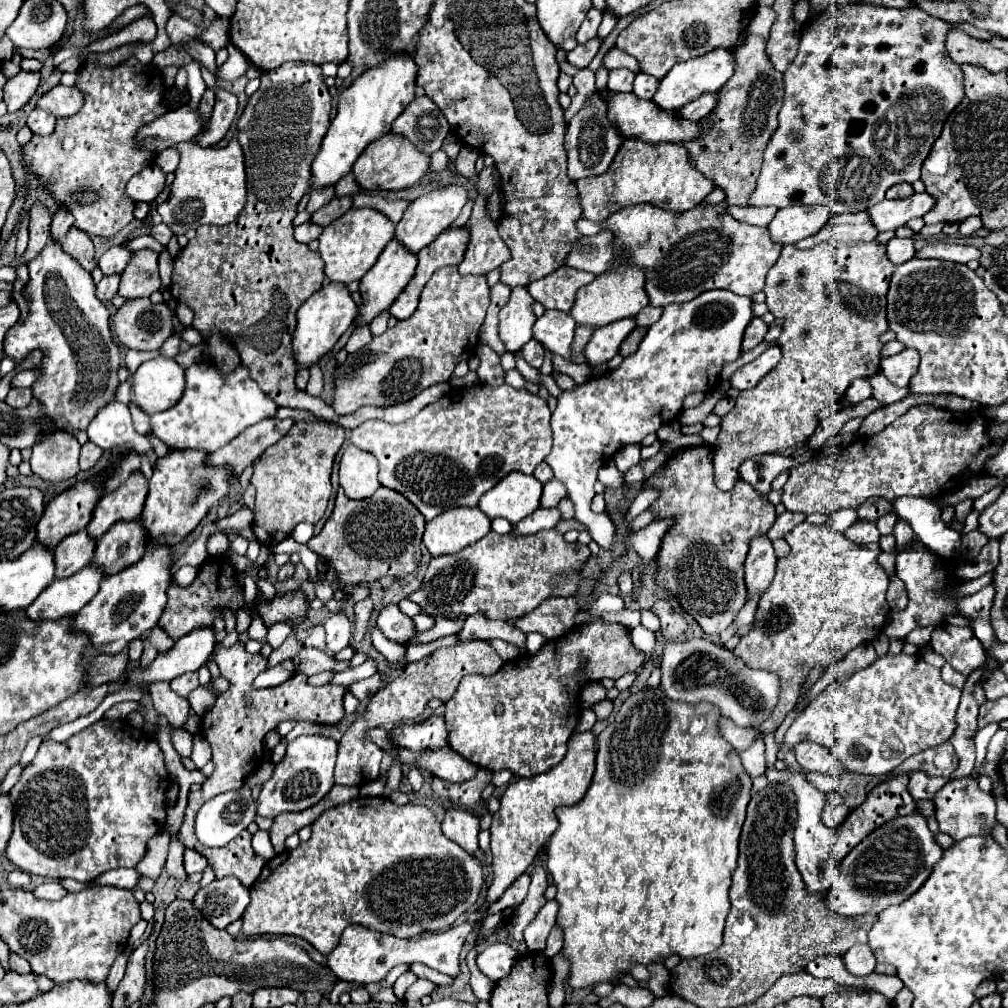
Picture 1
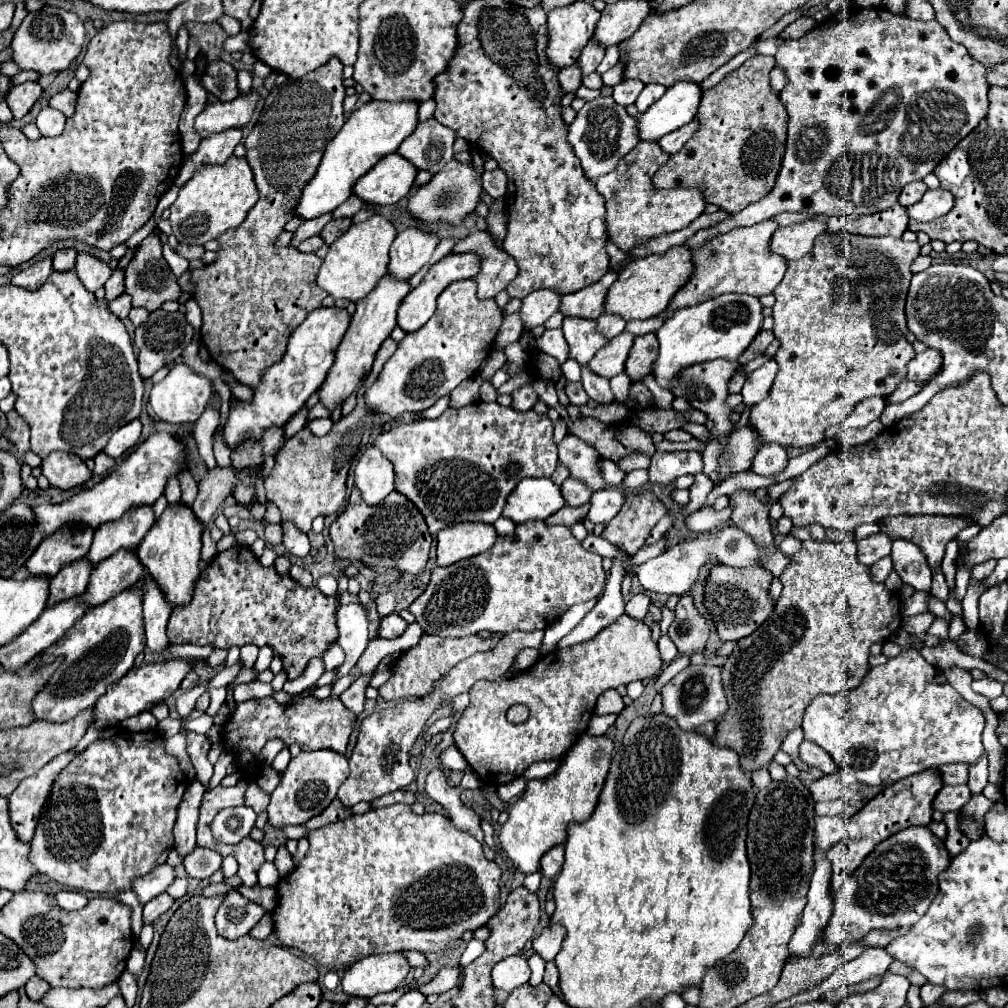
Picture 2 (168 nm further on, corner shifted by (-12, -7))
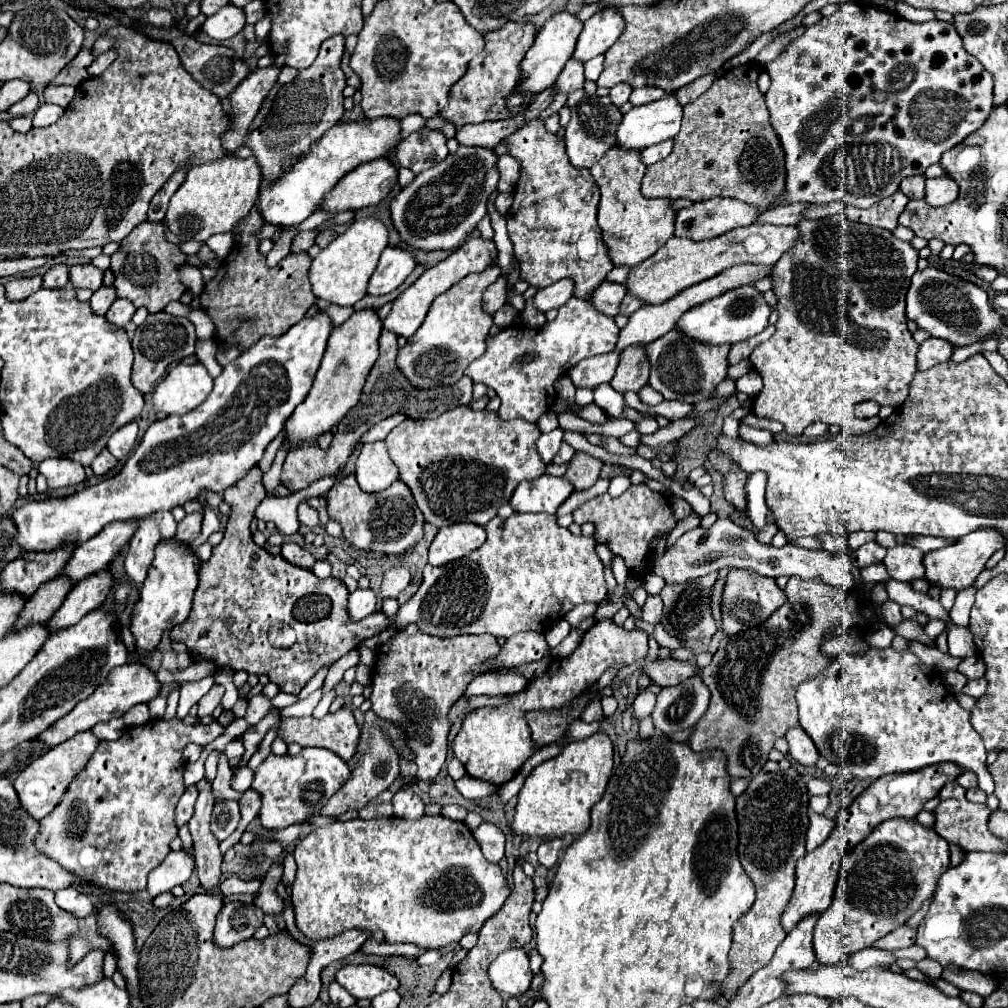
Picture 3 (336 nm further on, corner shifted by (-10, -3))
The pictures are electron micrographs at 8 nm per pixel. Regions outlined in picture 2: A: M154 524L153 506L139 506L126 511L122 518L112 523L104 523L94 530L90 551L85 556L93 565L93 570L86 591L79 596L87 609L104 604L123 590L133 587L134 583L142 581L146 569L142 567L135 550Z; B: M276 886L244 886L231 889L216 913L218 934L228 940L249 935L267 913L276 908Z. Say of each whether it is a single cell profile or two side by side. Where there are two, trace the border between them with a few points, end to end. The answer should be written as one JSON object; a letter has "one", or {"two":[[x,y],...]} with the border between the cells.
{"A":{"two":[[134,551],[132,549],[120,548],[93,567]]},"B":{"two":[[235,890],[251,901],[258,903],[267,912]]}}

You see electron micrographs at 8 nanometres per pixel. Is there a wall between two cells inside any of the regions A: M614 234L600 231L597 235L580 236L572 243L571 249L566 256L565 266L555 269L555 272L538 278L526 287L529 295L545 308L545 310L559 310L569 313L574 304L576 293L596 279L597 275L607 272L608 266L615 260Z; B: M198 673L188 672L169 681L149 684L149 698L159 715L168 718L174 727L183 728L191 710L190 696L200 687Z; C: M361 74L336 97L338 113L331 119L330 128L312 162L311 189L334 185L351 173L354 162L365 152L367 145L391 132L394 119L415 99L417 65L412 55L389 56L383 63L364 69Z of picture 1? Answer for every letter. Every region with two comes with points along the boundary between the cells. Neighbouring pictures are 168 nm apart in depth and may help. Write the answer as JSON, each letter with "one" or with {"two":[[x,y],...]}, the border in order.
{"A":{"two":[[565,266],[586,270],[596,275]]},"B":{"two":[[170,682],[169,686],[175,692],[189,699]]},"C":"one"}

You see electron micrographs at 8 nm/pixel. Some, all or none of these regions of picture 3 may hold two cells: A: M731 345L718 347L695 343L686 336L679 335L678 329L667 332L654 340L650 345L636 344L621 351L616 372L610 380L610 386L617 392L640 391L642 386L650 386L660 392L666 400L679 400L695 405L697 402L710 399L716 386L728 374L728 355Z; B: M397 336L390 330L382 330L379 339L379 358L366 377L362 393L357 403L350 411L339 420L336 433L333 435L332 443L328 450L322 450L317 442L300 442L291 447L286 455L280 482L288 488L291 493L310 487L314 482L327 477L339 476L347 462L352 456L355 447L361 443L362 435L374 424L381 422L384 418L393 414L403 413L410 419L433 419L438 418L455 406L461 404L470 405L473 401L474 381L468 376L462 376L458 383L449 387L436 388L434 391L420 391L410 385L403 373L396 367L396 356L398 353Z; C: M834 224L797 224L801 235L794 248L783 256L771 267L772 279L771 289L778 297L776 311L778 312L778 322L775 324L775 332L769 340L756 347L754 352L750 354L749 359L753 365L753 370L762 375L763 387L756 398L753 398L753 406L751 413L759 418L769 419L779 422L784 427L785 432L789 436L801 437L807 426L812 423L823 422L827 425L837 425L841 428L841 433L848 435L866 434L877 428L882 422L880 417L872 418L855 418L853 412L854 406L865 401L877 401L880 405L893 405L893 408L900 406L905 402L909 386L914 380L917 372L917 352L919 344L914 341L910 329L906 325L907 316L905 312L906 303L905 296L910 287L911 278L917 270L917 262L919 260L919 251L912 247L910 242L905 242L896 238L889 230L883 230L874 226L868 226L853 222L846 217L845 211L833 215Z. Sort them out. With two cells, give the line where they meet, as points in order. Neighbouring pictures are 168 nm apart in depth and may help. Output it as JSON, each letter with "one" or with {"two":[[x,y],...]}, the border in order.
{"A":{"two":[[646,345],[646,355],[650,364],[648,382]]},"B":"one","C":"one"}

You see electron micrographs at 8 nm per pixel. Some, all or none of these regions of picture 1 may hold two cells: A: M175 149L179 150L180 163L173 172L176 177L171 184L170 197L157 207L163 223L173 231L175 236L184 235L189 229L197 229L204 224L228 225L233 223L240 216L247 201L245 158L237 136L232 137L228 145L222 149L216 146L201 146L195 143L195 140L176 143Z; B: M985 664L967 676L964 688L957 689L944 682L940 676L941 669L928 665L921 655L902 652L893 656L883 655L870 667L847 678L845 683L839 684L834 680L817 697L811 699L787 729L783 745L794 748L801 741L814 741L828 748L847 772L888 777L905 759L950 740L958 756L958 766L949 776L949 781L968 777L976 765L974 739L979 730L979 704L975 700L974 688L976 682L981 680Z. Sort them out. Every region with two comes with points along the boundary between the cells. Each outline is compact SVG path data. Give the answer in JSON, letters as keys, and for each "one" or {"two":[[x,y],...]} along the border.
{"A":"one","B":{"two":[[961,689],[960,700],[954,715],[956,726],[949,739]]}}

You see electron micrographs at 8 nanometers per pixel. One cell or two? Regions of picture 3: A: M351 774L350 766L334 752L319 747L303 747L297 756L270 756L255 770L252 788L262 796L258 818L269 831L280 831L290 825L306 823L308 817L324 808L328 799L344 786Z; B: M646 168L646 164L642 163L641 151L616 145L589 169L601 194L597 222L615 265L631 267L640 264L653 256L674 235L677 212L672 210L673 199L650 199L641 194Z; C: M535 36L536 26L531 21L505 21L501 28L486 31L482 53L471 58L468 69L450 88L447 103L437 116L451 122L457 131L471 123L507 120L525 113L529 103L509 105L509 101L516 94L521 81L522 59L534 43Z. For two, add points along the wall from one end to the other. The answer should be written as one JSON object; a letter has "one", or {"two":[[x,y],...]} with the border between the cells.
{"A":"one","B":"one","C":"one"}

